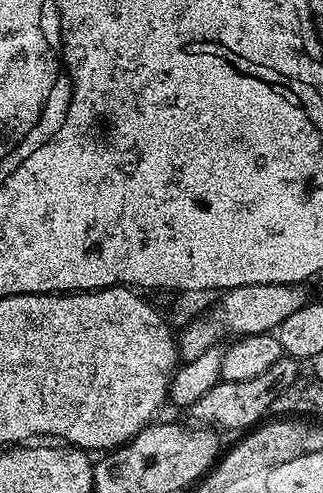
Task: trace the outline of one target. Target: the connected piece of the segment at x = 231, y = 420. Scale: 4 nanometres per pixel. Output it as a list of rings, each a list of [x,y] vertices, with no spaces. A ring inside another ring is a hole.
[[[282,356],[281,360],[275,363],[275,367],[263,371],[263,375],[255,375],[255,379],[220,380],[215,387],[211,387],[211,391],[207,391],[207,395],[203,395],[194,405],[189,406],[188,416],[191,415],[197,420],[194,422],[208,423],[218,430],[252,430],[258,423],[266,420],[267,414],[272,410],[275,399],[281,394],[281,391],[298,380],[297,368],[299,365],[294,358]]]

